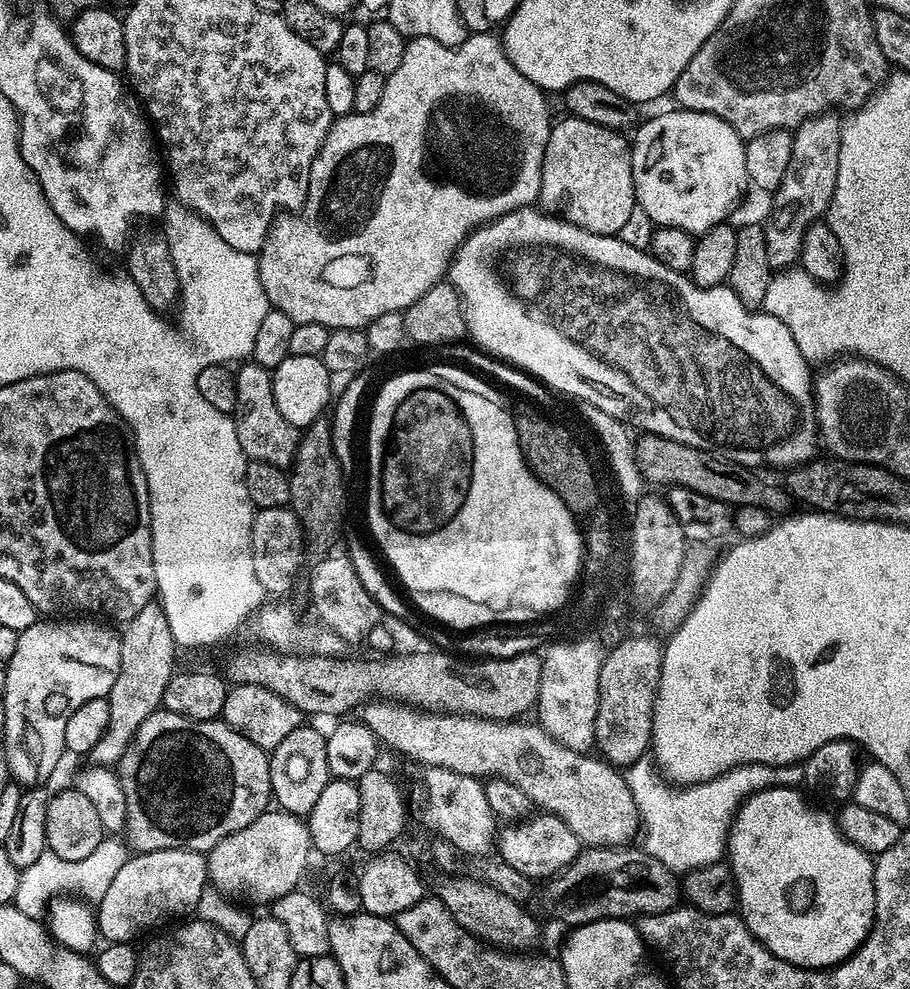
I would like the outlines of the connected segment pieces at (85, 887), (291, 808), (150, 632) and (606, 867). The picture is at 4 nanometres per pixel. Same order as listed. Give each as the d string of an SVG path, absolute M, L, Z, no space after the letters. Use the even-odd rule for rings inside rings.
M106 836L90 857L82 858L78 862L70 862L45 849L33 865L21 869L18 890L15 891L13 900L16 908L27 917L39 919L45 915L52 900L65 894L73 894L90 902L100 901L113 882L115 874L125 865L130 855L129 847L122 840L118 840L121 839Z
M301 726L290 730L278 746L271 749L270 786L272 799L281 809L291 815L307 818L310 810L314 810L314 802L318 802L322 790L326 790L329 782L328 767L326 766L325 733L316 728Z
M149 602L138 610L138 614L127 621L125 632L120 636L120 669L114 686L106 697L110 706L110 722L106 722L106 734L102 734L98 746L90 753L90 760L96 766L119 765L126 746L134 738L138 726L150 718L152 712L161 707L164 690L172 681L176 667L178 645L170 634L166 616L159 603Z
M588 846L577 853L576 857L560 869L547 881L548 884L540 892L540 908L548 916L561 920L567 926L589 924L595 920L622 920L625 918L639 918L668 912L677 907L681 899L681 885L673 871L666 865L633 846Z

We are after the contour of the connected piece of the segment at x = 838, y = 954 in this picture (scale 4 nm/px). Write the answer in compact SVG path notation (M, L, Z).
M773 787L754 792L743 799L734 819L730 824L730 831L726 836L726 860L730 865L731 879L734 881L735 903L738 905L738 915L744 925L752 931L754 938L764 944L774 955L800 968L815 968L823 970L831 968L848 959L865 940L876 918L876 895L874 894L874 860L864 849L859 848L841 834L840 827L831 815L827 816L820 808L815 808L810 801L795 787Z

